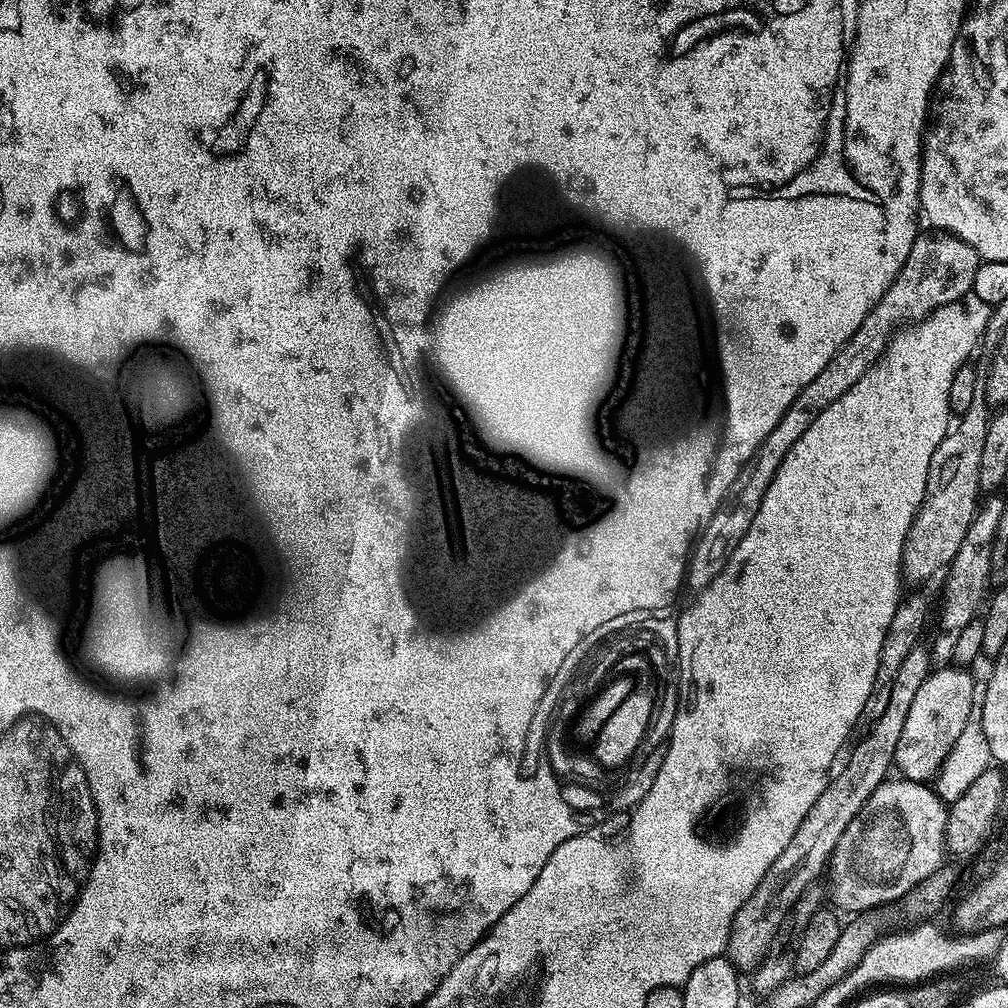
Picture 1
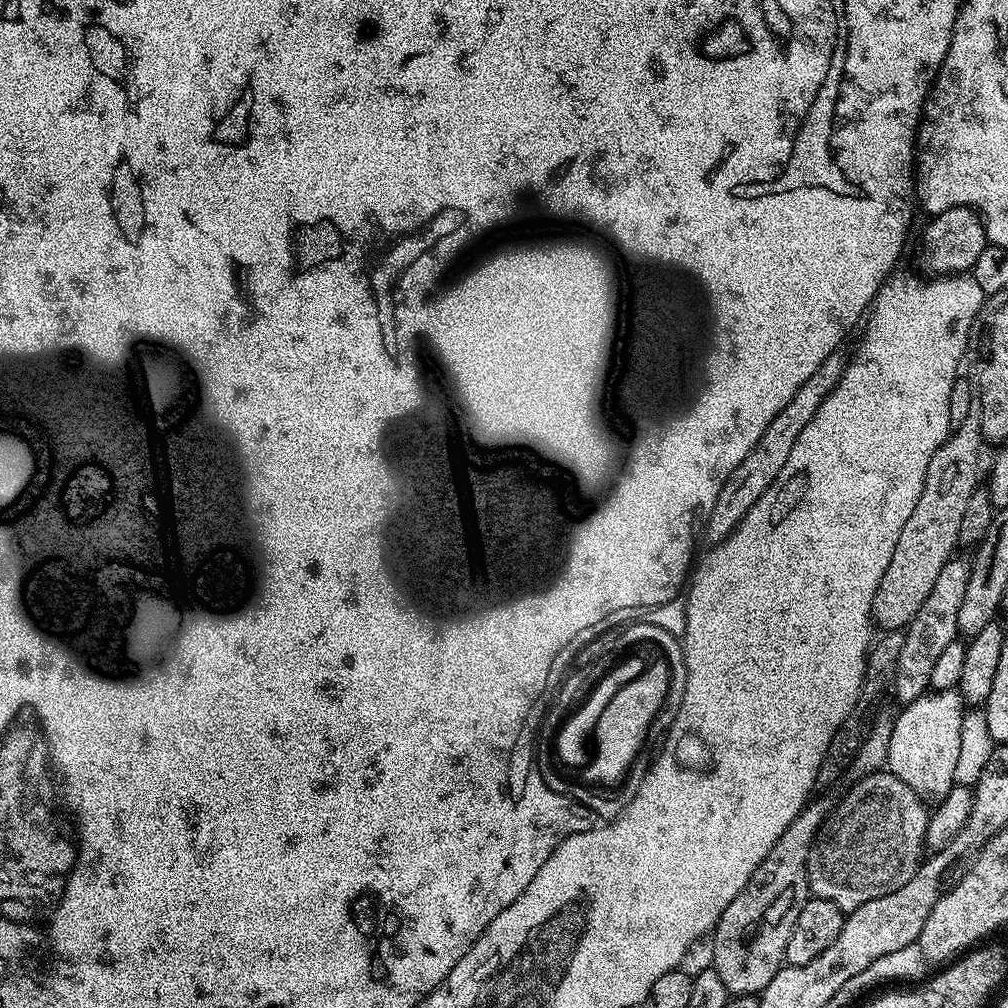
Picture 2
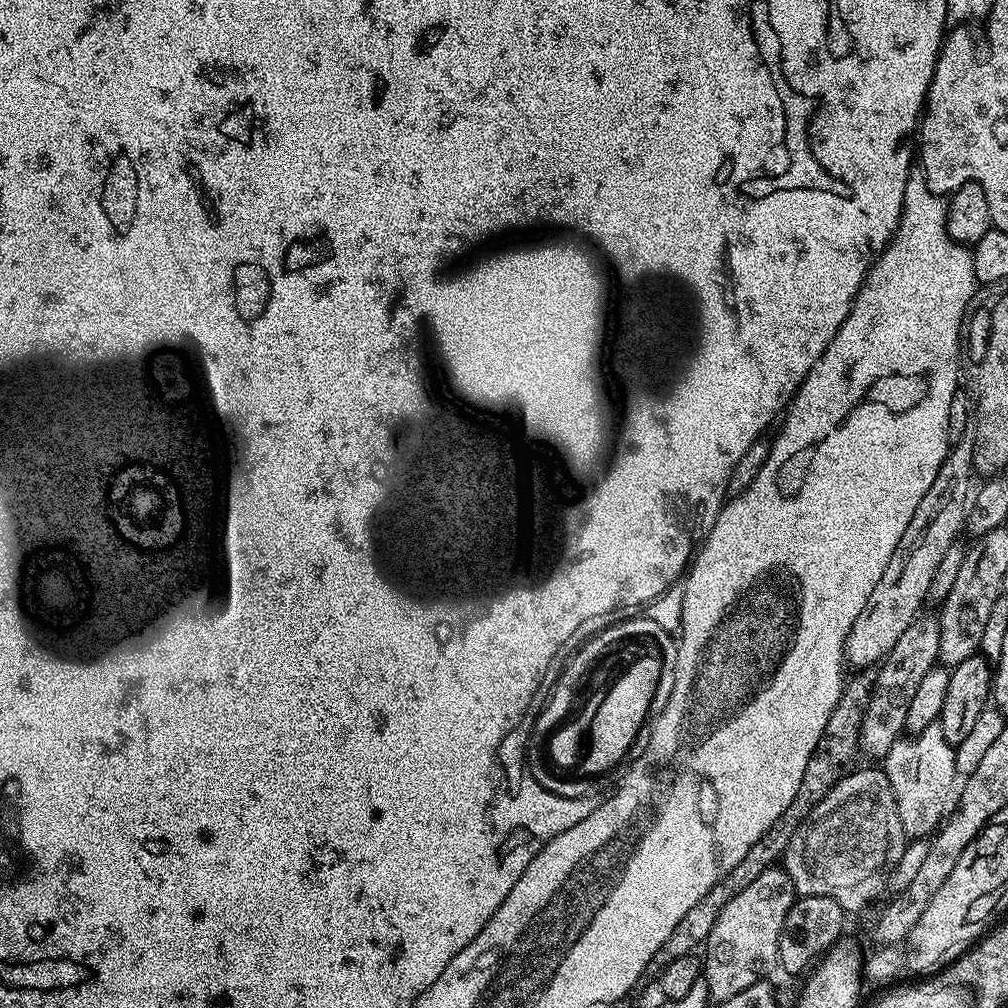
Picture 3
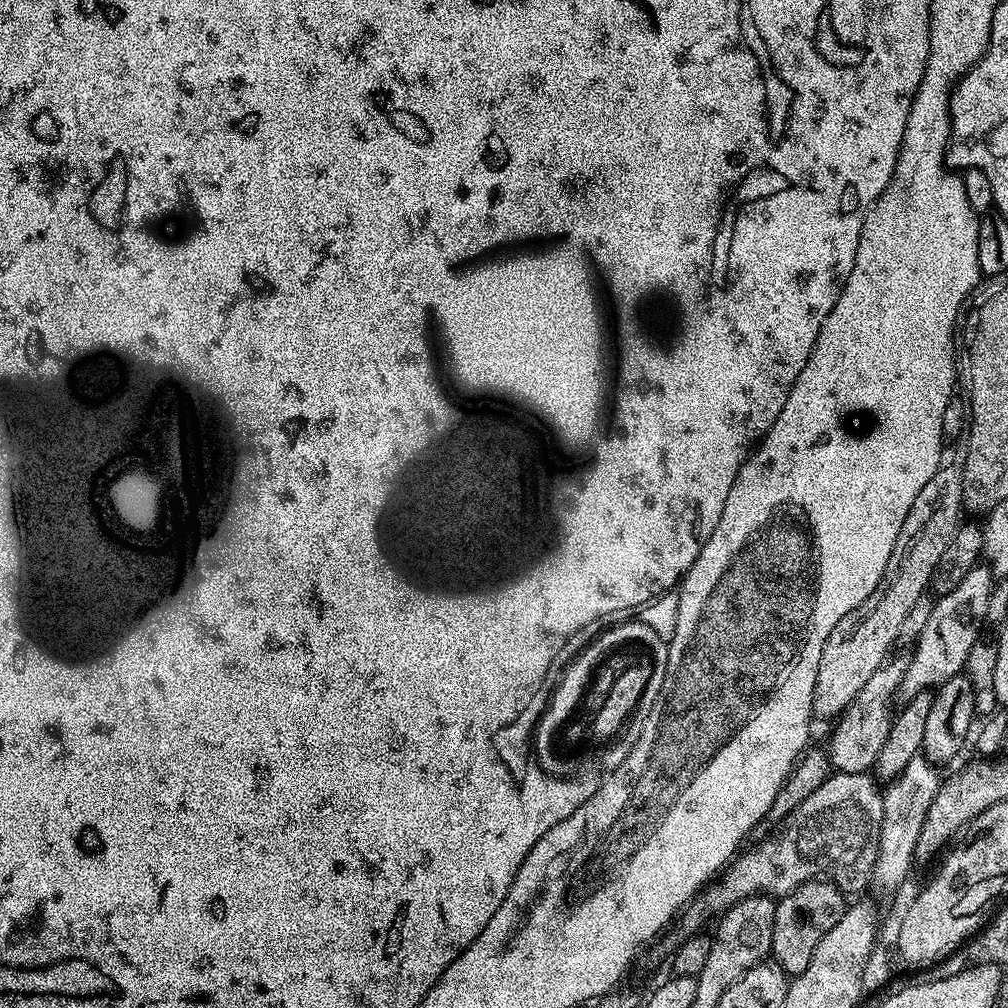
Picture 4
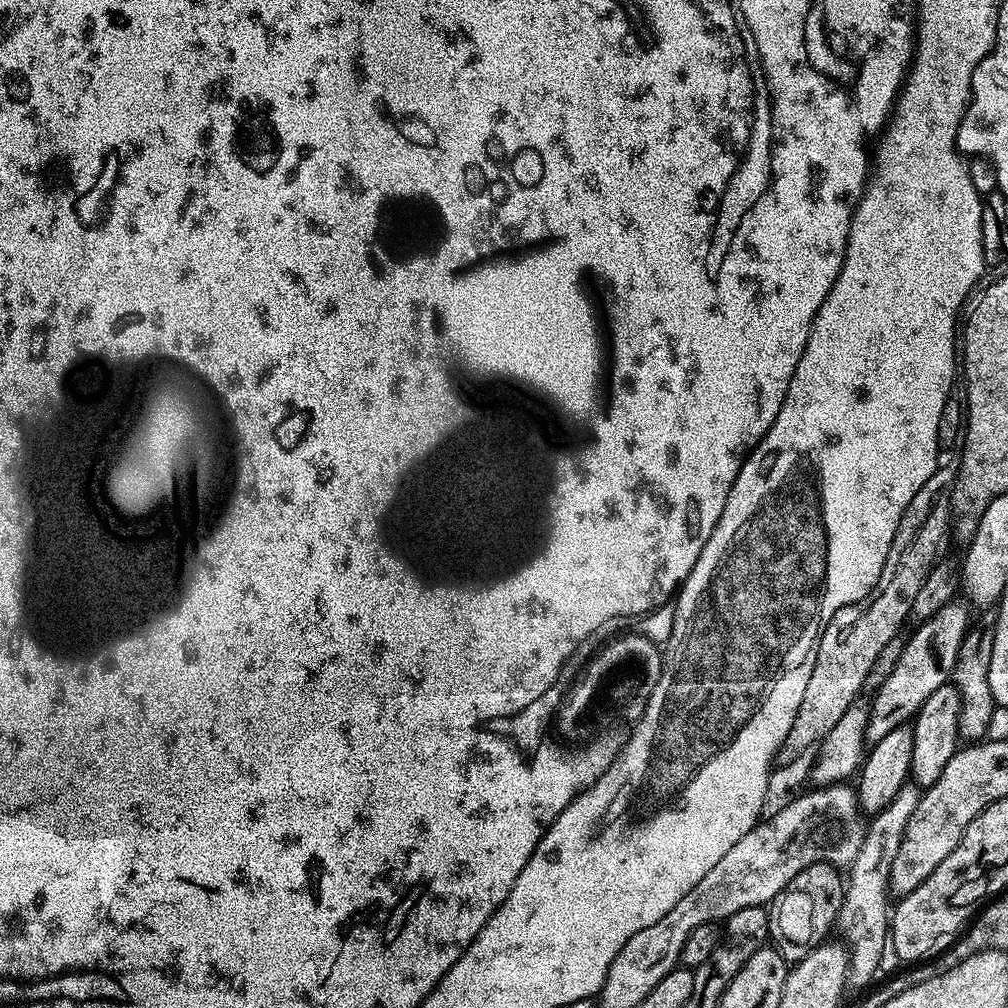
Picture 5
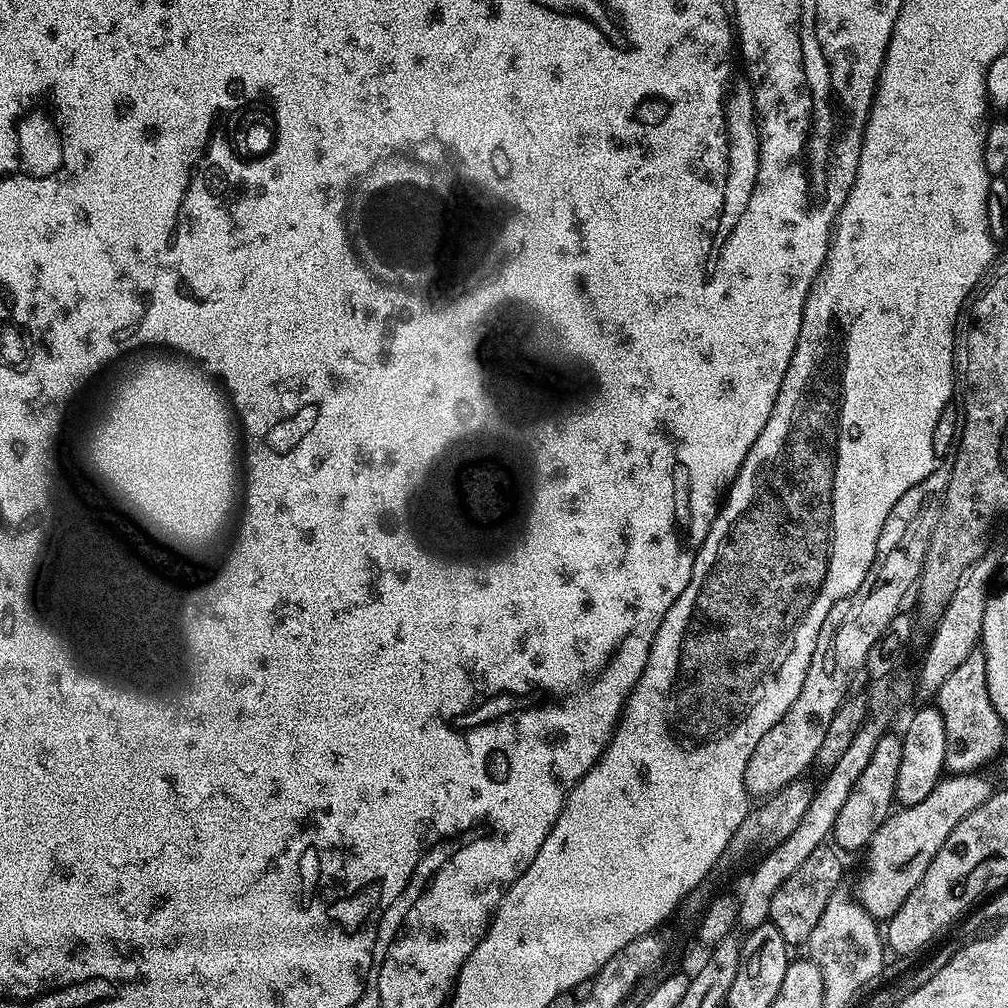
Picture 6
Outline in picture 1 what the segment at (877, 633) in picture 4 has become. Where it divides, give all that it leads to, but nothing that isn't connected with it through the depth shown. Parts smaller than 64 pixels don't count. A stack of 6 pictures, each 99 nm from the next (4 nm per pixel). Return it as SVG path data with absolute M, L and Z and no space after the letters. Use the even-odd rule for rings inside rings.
M983 407L966 410L966 414L959 417L954 427L944 435L938 450L934 450L934 458L930 458L926 494L908 531L900 563L907 583L909 580L912 584L920 584L935 572L943 573L954 554L958 554L958 546L962 546L962 538L966 538L966 530L977 514L982 496L978 482L979 466L990 419L989 409Z

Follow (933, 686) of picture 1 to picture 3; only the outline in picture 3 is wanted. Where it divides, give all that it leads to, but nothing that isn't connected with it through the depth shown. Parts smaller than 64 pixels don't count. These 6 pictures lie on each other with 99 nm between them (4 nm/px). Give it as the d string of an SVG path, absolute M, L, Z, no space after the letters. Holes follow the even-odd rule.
M939 723L896 740L888 755L883 757L882 771L890 778L890 786L896 795L898 818L902 818L905 837L909 841L923 840L935 833L949 811L948 799L951 796L953 799L958 784L956 750L953 744L946 742Z

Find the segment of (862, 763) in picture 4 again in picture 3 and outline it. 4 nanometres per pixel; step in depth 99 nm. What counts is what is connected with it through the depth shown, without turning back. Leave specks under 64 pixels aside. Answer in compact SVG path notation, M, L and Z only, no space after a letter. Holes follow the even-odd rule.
M921 614L916 617L910 626L902 633L902 638L894 642L894 650L890 650L884 655L884 659L878 665L876 672L876 685L870 698L870 706L866 706L864 717L860 723L860 752L863 755L877 756L883 758L888 755L889 750L894 746L896 740L901 739L906 732L906 710L913 700L914 694L918 691L918 682L922 682L922 677L926 675L926 670L937 667L940 659L940 621L935 615L927 616Z

